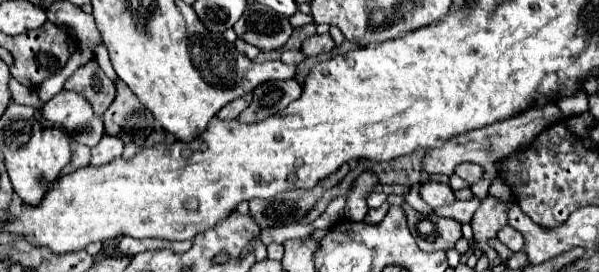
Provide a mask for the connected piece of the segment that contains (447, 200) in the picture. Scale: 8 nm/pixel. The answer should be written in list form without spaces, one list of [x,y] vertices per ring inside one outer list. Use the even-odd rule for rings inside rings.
[[[430,181],[430,183],[420,185],[420,197],[422,197],[422,201],[426,201],[432,209],[442,207],[442,205],[450,205],[450,203],[456,201],[454,191],[452,191],[448,185],[436,183],[436,181]]]

